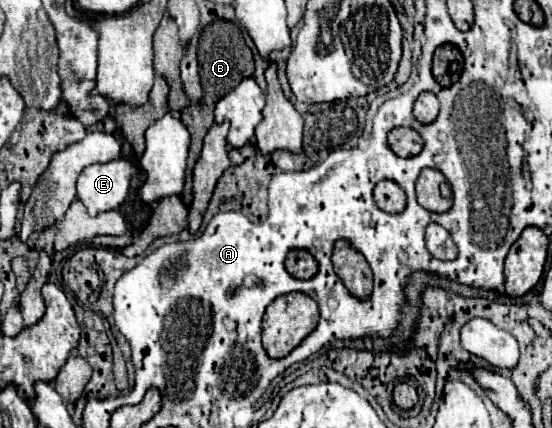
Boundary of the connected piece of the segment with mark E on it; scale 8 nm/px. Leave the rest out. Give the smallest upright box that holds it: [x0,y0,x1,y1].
[78,158,138,216]

